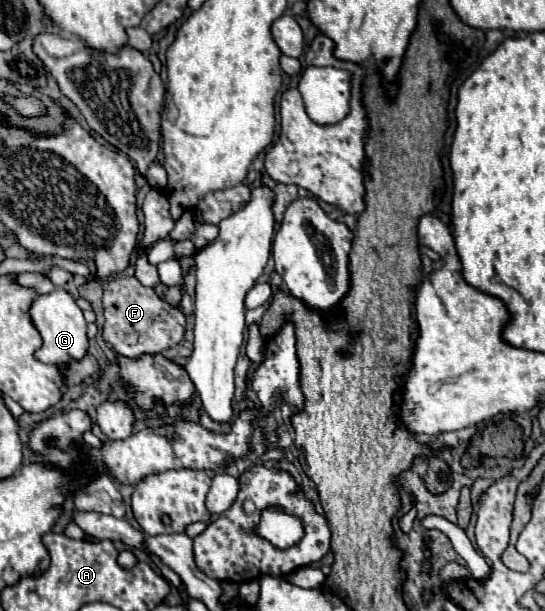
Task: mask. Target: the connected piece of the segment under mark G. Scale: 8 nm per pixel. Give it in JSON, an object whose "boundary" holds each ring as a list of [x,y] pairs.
{"boundary":[[[58,287],[50,295],[38,295],[30,307],[30,315],[32,315],[36,329],[42,335],[42,347],[34,353],[38,361],[62,367],[62,365],[68,365],[68,363],[74,363],[86,357],[88,353],[86,319],[82,315],[82,309],[74,303],[74,297],[68,291]]]}

